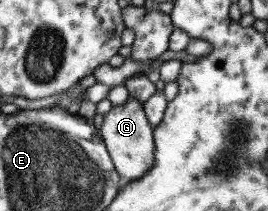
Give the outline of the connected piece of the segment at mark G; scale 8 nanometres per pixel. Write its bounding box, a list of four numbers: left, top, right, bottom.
[98,96,154,183]

